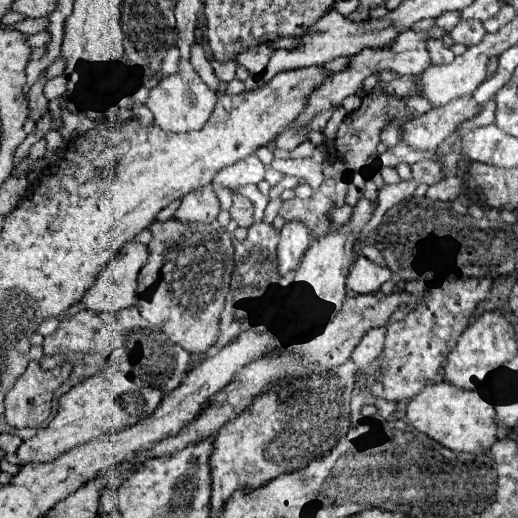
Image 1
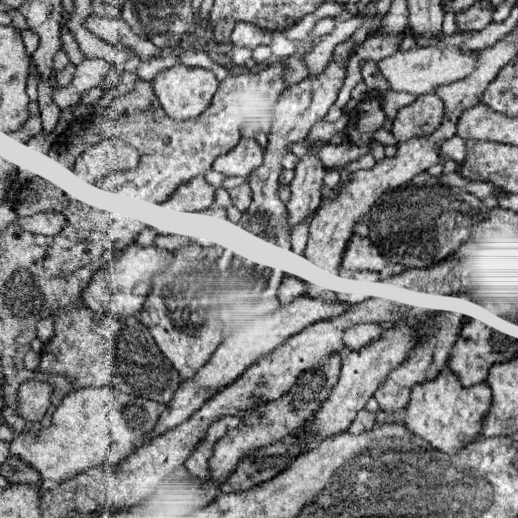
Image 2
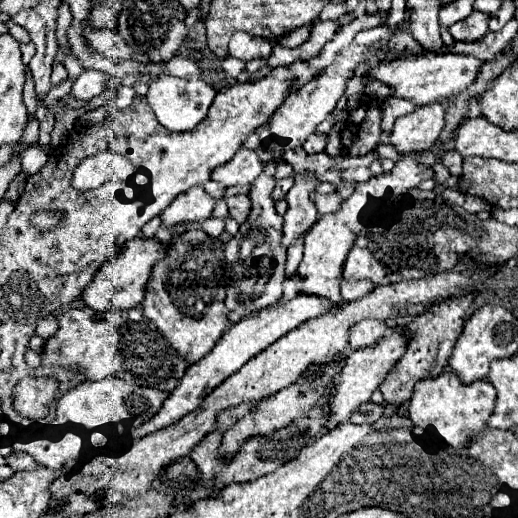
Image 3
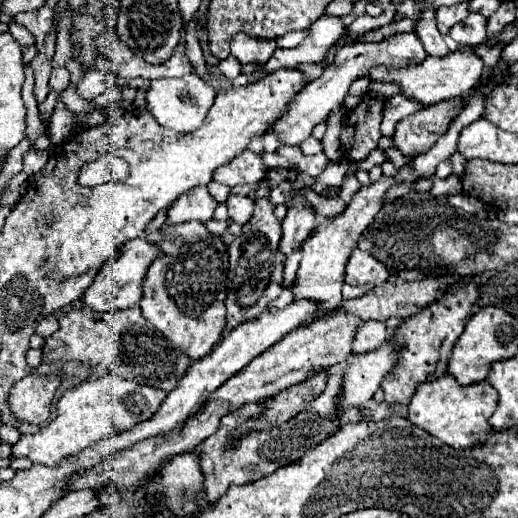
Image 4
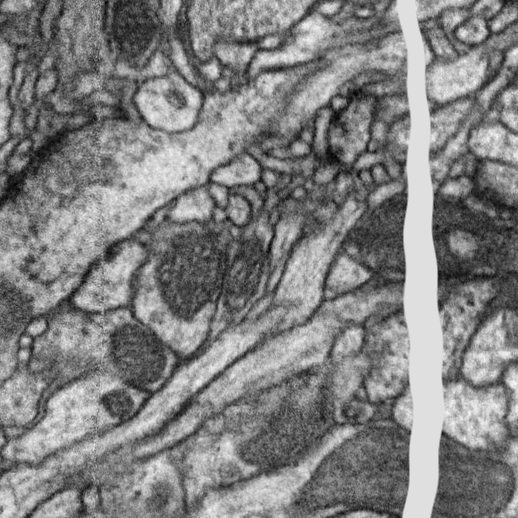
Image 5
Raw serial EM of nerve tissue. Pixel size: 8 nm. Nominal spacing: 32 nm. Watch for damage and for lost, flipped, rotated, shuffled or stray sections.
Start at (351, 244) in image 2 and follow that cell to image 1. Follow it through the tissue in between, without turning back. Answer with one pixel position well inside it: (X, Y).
(366, 277)

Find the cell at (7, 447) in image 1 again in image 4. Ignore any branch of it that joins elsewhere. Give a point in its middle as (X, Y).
(8, 434)

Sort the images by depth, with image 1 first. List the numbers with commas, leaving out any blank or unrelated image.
1, 5, 4, 3, 2

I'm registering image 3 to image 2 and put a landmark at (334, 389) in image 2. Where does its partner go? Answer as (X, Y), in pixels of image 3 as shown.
(337, 381)

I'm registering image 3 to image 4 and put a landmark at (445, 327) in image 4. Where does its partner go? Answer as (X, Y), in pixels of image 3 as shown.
(445, 327)

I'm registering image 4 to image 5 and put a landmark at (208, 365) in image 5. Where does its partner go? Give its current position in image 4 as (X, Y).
(223, 365)

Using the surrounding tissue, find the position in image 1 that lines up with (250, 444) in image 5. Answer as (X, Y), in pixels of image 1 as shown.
(270, 443)

